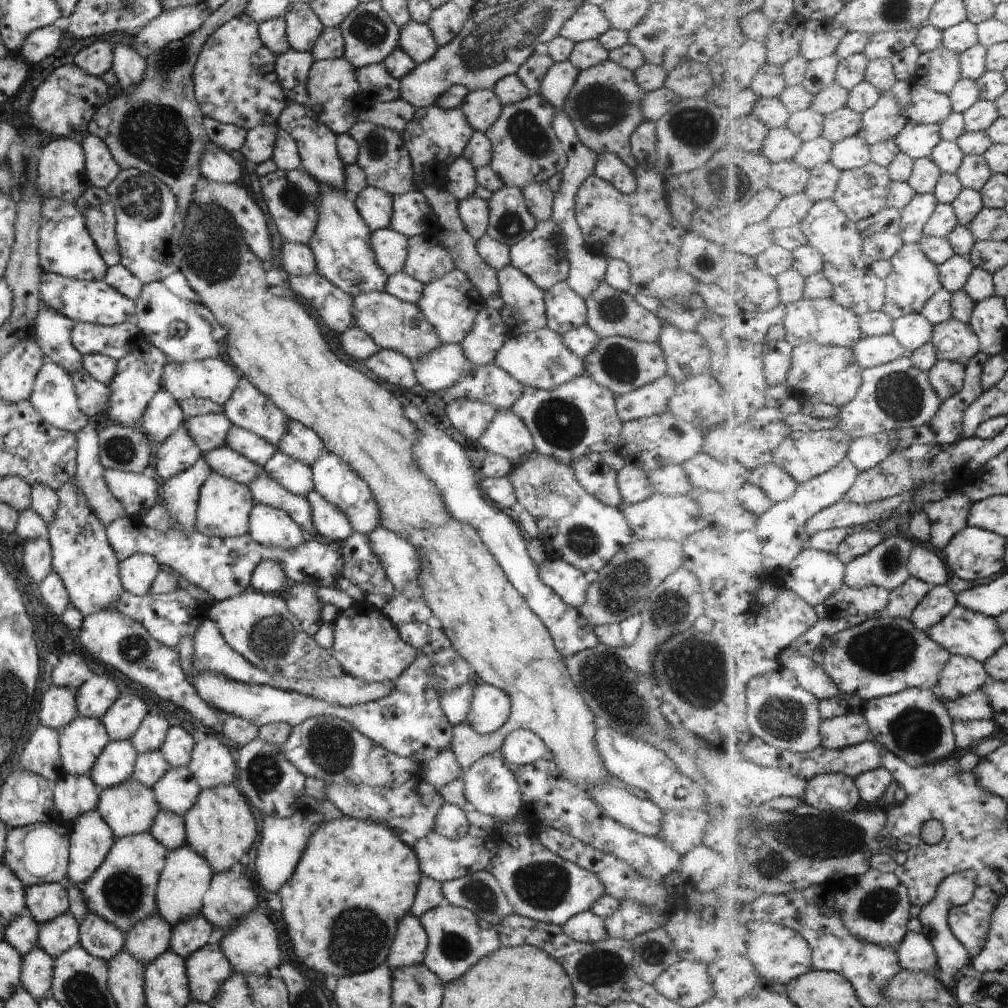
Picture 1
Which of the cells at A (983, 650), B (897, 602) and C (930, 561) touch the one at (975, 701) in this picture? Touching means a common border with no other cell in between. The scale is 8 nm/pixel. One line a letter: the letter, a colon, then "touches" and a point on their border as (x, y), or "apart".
A: apart
B: apart
C: apart

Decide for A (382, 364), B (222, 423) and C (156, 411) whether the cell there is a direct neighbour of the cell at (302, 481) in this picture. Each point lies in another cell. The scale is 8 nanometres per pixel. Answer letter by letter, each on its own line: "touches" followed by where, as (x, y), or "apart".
A: apart
B: apart
C: apart

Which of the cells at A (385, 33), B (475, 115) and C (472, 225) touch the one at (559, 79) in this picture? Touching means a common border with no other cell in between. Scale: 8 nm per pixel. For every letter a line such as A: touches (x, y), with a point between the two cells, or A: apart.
A: apart
B: apart
C: apart

